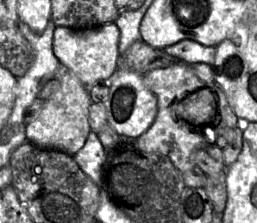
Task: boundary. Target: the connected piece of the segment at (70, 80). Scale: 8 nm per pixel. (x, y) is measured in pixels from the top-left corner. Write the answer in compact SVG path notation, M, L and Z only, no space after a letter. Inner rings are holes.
M59 66L56 77L58 90L43 105L34 120L26 125L26 138L35 146L45 150L60 150L75 155L83 148L91 131L89 123L89 106L91 99L89 89L79 78L64 66Z

